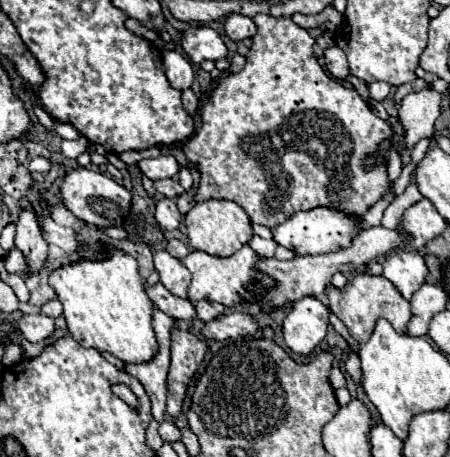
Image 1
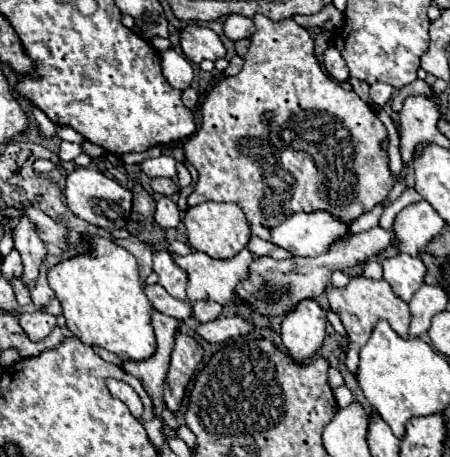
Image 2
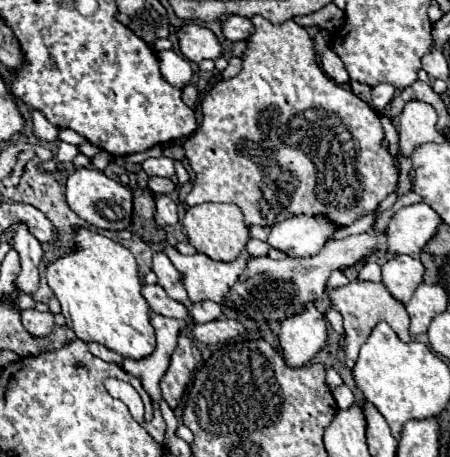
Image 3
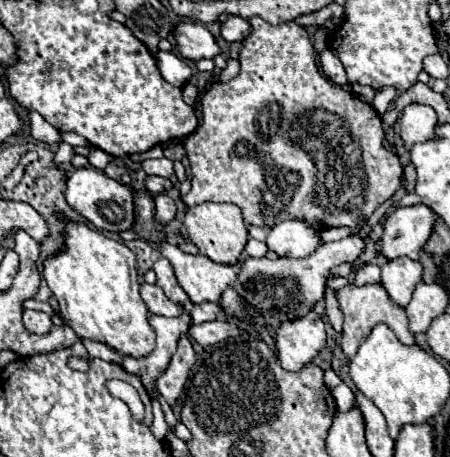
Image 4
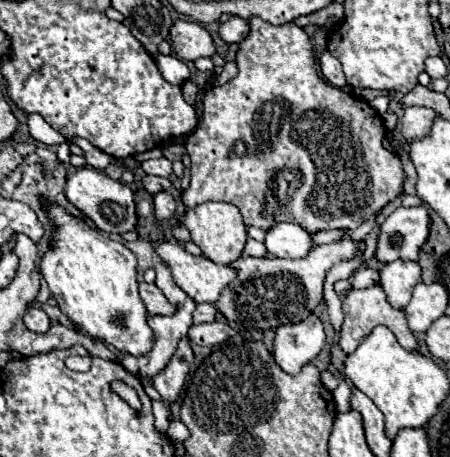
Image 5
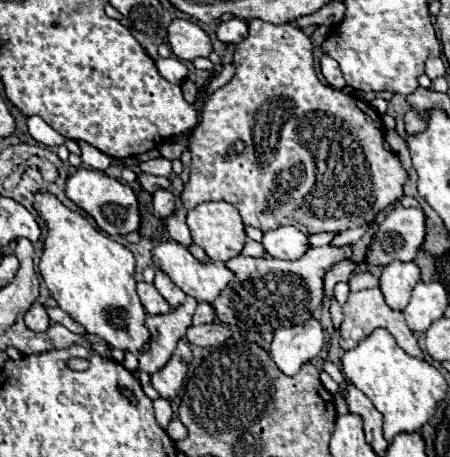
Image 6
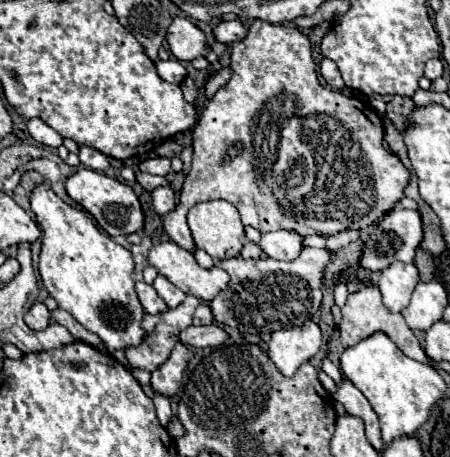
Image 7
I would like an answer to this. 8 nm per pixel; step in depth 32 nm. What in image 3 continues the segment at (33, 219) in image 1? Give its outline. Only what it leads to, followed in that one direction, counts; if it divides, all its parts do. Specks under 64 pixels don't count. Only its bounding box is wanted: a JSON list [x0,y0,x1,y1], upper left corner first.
[14,224,44,294]

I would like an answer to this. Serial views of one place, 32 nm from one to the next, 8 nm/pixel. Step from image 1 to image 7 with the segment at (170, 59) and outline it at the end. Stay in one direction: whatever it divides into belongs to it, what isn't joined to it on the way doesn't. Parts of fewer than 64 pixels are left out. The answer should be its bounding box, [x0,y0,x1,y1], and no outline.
[156,60,186,84]

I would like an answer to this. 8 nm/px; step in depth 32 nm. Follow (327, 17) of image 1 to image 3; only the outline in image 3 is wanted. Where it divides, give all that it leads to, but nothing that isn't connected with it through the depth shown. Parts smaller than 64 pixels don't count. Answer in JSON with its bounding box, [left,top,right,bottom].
[294,4,344,30]

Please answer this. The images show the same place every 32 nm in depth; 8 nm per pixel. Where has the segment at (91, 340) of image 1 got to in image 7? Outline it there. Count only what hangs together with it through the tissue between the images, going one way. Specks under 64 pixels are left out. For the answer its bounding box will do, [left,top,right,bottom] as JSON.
[30,186,146,352]

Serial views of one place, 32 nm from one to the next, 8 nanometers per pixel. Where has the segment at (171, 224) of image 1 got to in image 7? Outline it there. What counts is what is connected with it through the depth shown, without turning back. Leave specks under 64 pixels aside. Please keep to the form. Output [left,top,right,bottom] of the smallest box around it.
[152,186,176,216]

